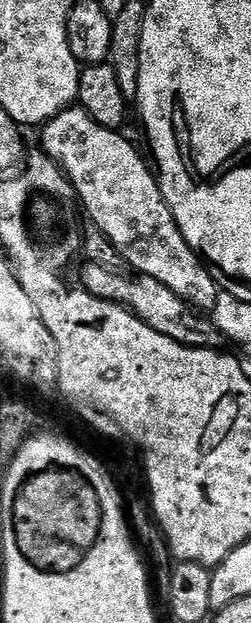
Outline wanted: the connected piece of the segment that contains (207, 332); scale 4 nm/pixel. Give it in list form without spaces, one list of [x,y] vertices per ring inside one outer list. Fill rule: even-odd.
[[[90,262],[84,263],[84,265],[79,272],[78,283],[86,292],[102,300],[111,300],[114,304],[128,308],[136,318],[145,322],[145,326],[157,330],[157,334],[165,334],[165,338],[173,338],[173,342],[190,348],[219,350],[224,347],[224,338],[217,330],[215,323],[212,322],[210,315],[204,314],[198,308],[192,308],[181,298],[177,298],[177,294],[173,294],[173,290],[169,290],[169,286],[161,286],[161,282],[157,282],[157,278],[149,278],[145,275],[125,278],[124,273],[105,270],[103,266]]]

